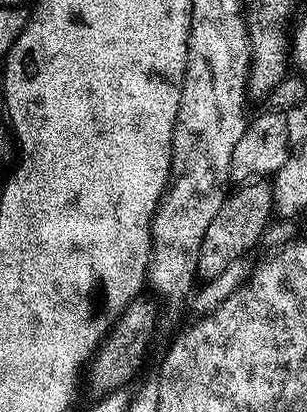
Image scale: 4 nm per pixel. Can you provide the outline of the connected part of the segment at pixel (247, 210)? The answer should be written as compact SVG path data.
M253 179L248 183L241 183L228 194L219 207L219 215L211 219L211 227L207 227L207 235L203 235L203 243L199 247L199 263L197 277L202 282L219 279L231 263L241 261L244 253L249 253L257 245L257 240L265 233L269 225L269 216L275 213L273 204L273 187L268 180Z

